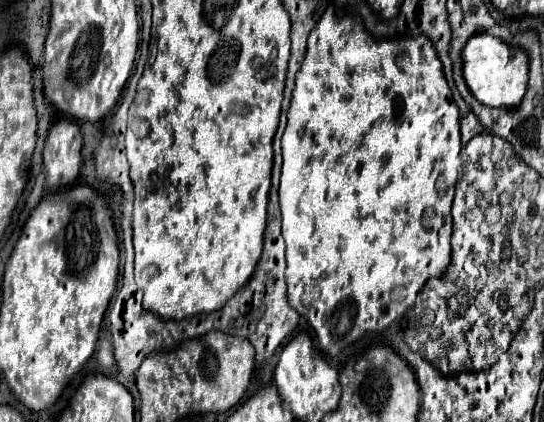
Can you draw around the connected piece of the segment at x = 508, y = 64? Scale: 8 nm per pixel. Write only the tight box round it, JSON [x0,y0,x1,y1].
[462,34,528,108]

